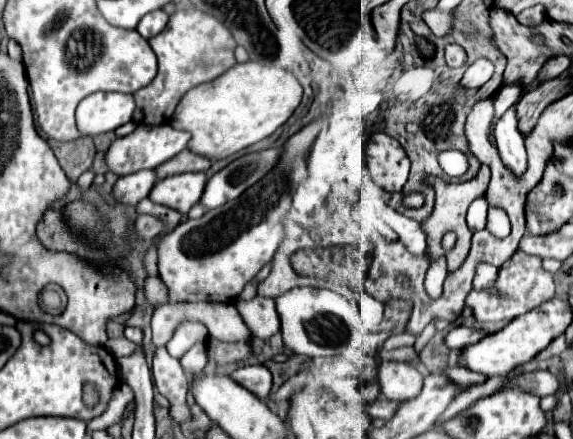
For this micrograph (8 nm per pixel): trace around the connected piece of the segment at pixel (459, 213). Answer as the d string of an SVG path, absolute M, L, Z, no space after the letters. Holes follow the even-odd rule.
M481 165L481 169L479 169L477 177L473 177L473 179L471 179L471 181L467 181L467 183L459 183L459 185L455 185L455 183L443 183L442 179L435 176L427 178L427 183L437 191L435 211L433 211L433 215L431 215L427 221L423 221L423 223L421 223L423 231L427 233L427 251L429 251L429 255L431 255L431 261L435 261L437 257L445 255L445 257L447 257L449 271L455 271L455 269L463 263L463 259L465 259L465 257L467 257L467 253L469 253L471 237L473 237L473 233L471 233L471 231L469 231L469 227L467 227L465 215L467 215L469 205L471 205L477 197L485 195L490 178L491 172L487 165ZM445 233L455 233L455 235L457 235L455 247L453 247L453 249L449 249L449 251L441 247L441 241L443 241L443 235L445 235Z

